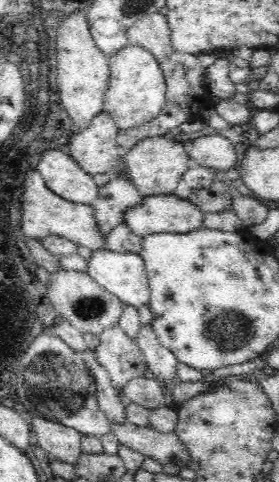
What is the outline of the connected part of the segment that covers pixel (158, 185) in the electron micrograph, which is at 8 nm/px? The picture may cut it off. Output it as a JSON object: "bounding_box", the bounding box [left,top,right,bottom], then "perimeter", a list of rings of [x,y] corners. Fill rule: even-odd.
{"bounding_box":[119,135,189,196],"perimeter":[[[170,135],[151,136],[137,142],[129,151],[122,152],[119,173],[125,173],[131,183],[139,189],[139,193],[149,196],[173,194],[179,180],[189,168],[189,153],[185,151],[183,143],[178,142]]]}

